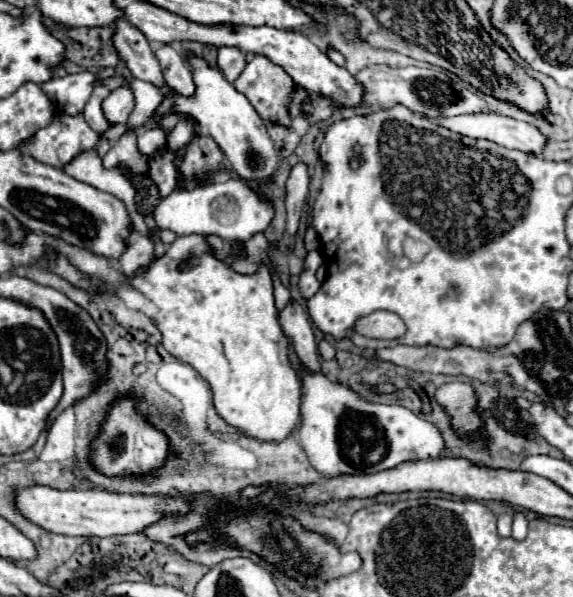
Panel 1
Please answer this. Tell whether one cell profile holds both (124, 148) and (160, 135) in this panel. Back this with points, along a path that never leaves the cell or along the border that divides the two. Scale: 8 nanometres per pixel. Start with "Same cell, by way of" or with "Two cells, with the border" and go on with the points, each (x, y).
Two cells, with the border (140, 130), (137, 139), (138, 148), (140, 149), (140, 152), (142, 152), (142, 154), (147, 154), (149, 157), (151, 157)

